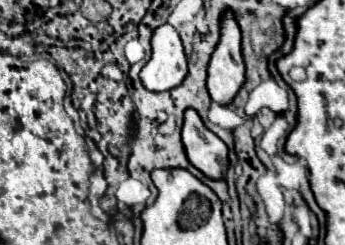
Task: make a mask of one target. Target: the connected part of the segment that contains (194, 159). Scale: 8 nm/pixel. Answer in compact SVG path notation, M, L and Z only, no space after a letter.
M188 109L184 115L182 141L188 159L196 169L208 179L222 179L228 169L228 147L202 123L194 109Z

